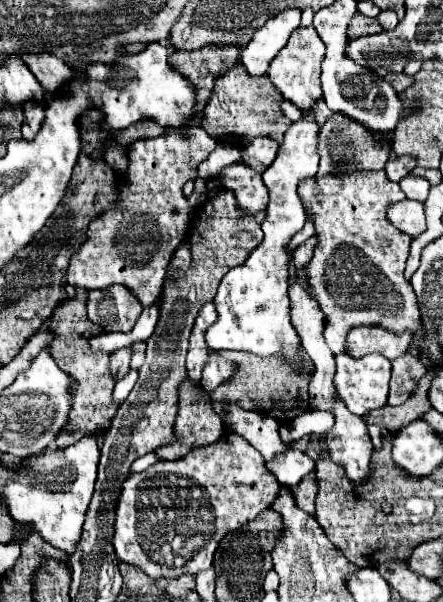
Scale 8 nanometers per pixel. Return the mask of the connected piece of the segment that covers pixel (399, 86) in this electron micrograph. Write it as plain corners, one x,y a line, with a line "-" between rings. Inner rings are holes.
399,73
399,75
387,75
385,77
387,81
391,81
391,85
395,85
395,89
401,93
401,91
405,91
409,85
413,85
413,77
409,77
409,75
405,75
405,73

